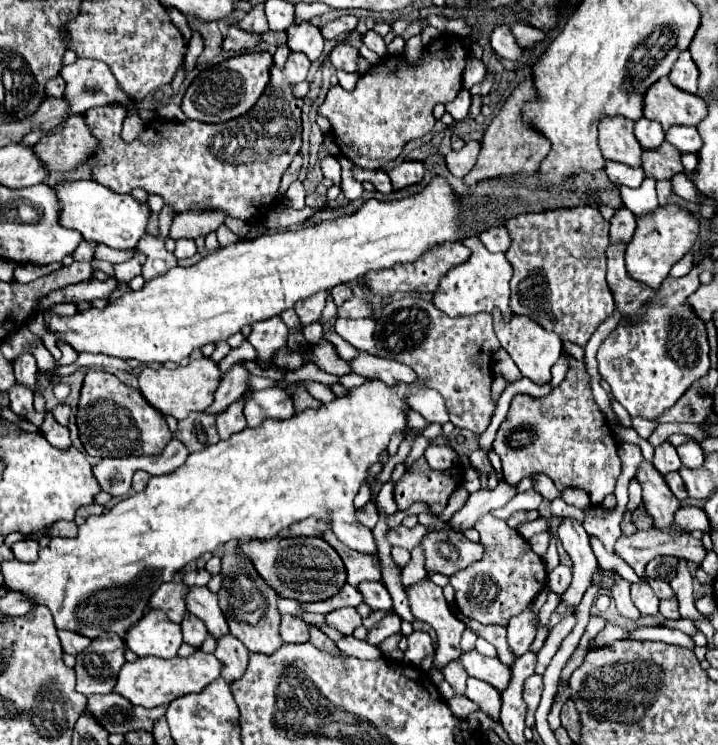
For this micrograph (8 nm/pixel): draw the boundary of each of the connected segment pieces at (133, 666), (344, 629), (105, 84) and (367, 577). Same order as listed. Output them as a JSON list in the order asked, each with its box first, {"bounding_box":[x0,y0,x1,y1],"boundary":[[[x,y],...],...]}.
[{"bounding_box":[115,651,221,707],"boundary":[[[195,651],[193,655],[181,659],[159,659],[159,657],[139,657],[133,663],[125,663],[123,669],[119,671],[119,679],[115,685],[115,693],[125,697],[131,705],[139,707],[159,707],[159,705],[169,705],[173,699],[197,693],[199,689],[205,689],[211,681],[215,681],[221,675],[221,663],[203,651]]]},{"bounding_box":[325,607,361,635],"boundary":[[[343,607],[339,611],[331,611],[325,615],[325,623],[337,629],[343,635],[351,635],[355,627],[361,625],[361,617],[355,611],[355,607]]]},{"bounding_box":[59,59,131,115],"boundary":[[[77,59],[75,63],[63,67],[59,71],[59,75],[65,79],[65,93],[63,99],[67,101],[67,115],[83,115],[87,109],[93,107],[103,107],[103,105],[119,105],[123,109],[127,109],[131,105],[131,97],[127,97],[127,93],[123,93],[123,89],[119,89],[111,69],[107,69],[107,65],[95,61],[95,59]]]},{"bounding_box":[325,531,381,585],"boundary":[[[333,531],[325,533],[325,541],[333,545],[333,549],[339,553],[339,557],[345,563],[347,569],[347,583],[349,585],[359,585],[361,581],[379,581],[381,579],[381,565],[375,555],[363,555],[355,553],[353,549],[347,549]]]}]

